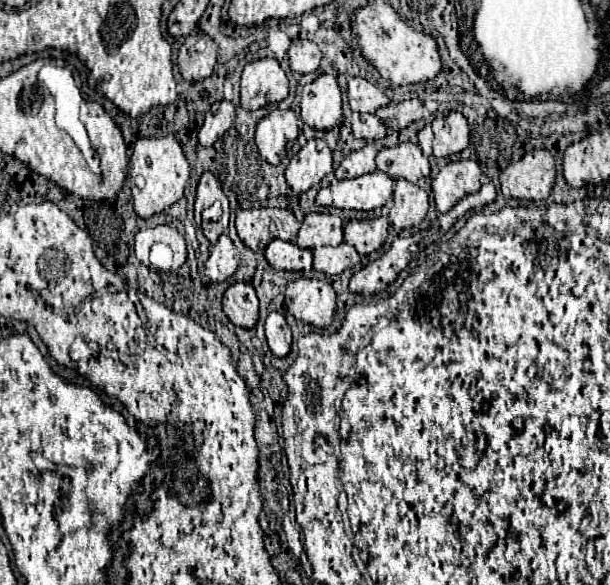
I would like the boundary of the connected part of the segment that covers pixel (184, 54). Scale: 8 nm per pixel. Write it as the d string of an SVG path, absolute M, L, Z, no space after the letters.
M194 32L184 38L178 54L178 68L184 80L198 82L212 76L216 64L218 46L214 40L202 32Z

